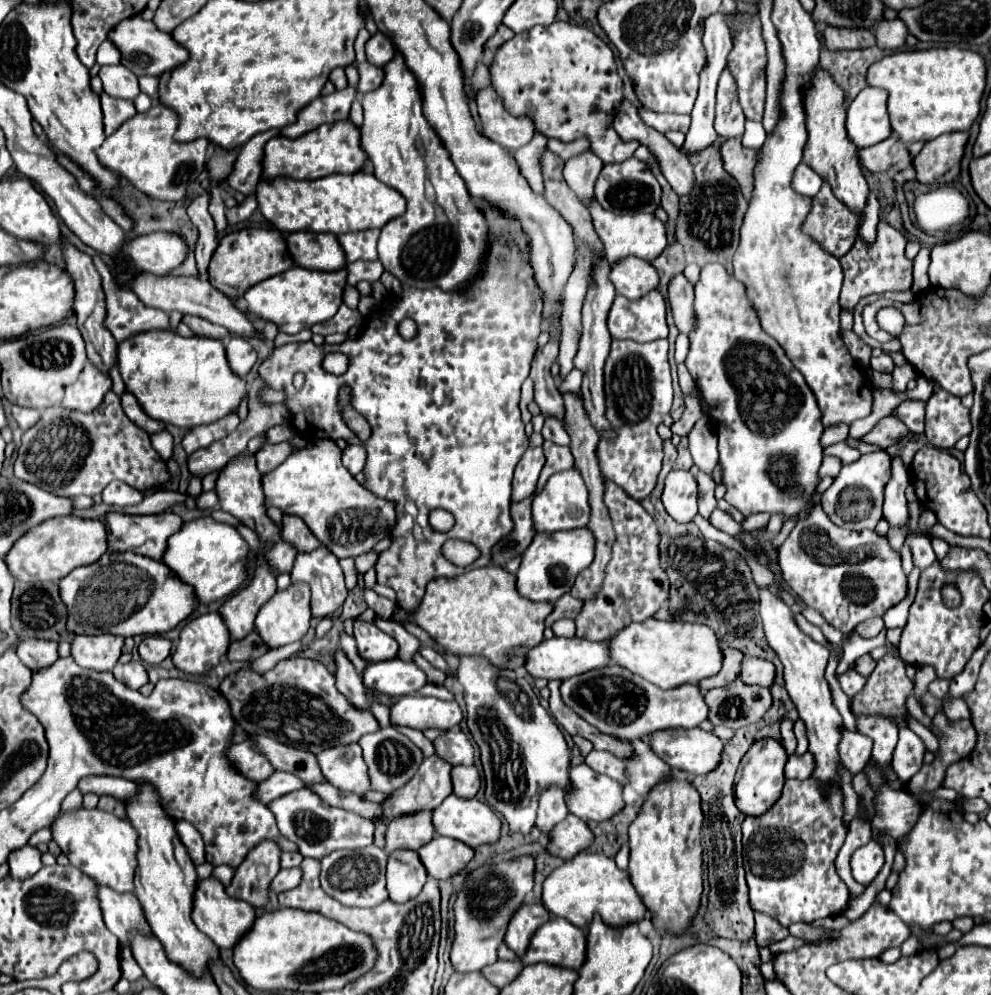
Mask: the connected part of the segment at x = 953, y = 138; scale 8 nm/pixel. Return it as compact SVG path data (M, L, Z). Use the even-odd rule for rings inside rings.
M953 132L925 144L925 148L913 160L917 180L929 186L953 182L961 172L961 158L967 140L969 132Z

